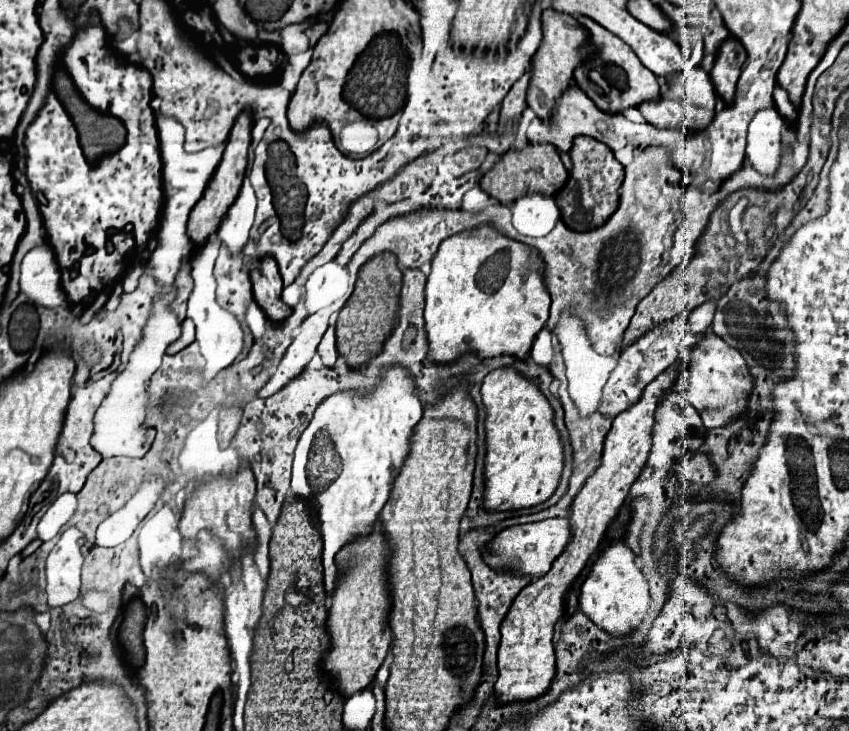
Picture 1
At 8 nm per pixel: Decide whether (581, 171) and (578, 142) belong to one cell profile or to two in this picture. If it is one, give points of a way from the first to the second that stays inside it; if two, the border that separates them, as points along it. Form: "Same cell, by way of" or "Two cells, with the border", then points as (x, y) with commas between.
Same cell, by way of (579, 166)

